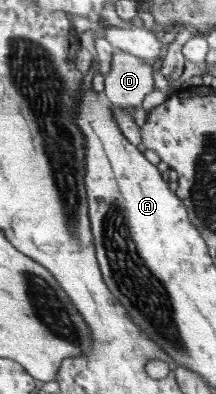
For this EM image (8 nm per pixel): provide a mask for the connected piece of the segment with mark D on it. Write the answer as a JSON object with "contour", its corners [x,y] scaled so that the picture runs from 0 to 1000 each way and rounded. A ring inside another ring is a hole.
{"contour":[[[528,127],[505,188],[486,193],[491,246],[523,259],[532,274],[634,274],[676,254],[694,234],[713,234],[713,178],[727,162],[671,147],[565,127]]]}

